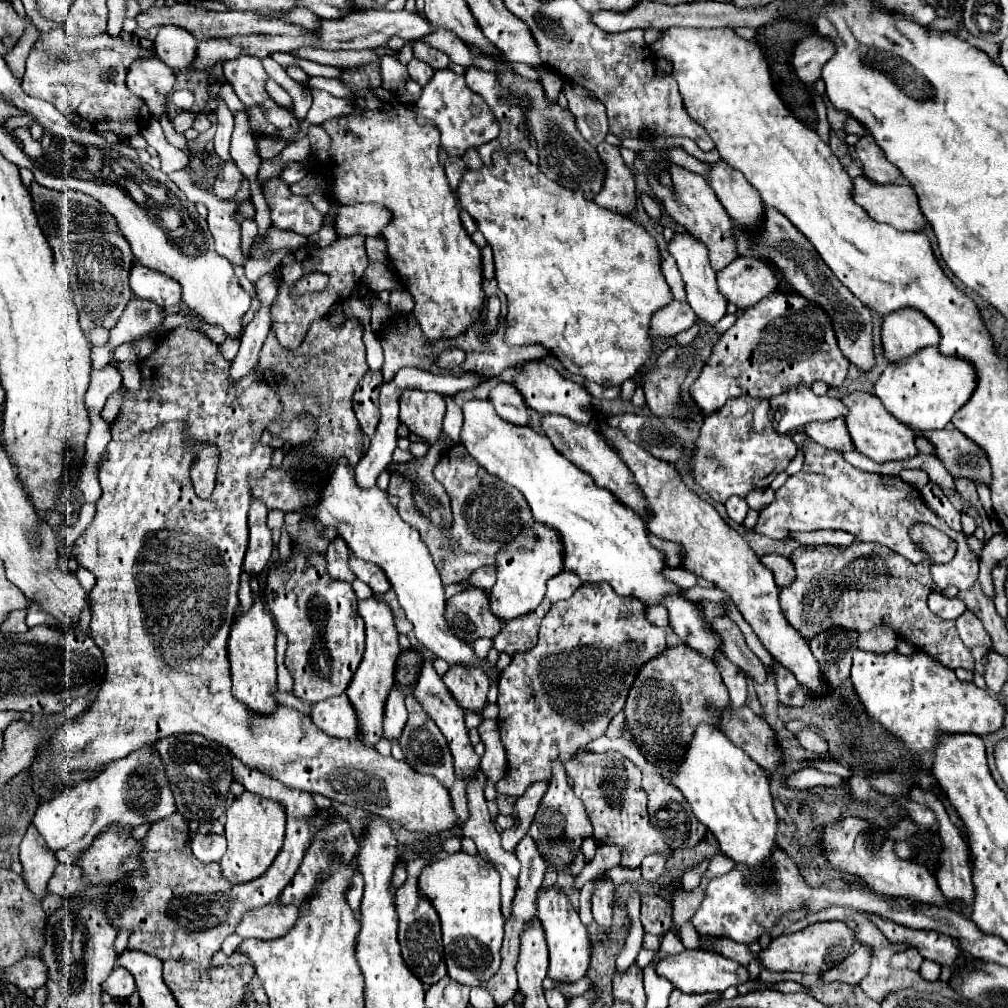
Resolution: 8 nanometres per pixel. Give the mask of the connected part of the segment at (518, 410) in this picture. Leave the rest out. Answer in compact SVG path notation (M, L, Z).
M498 383L490 391L490 401L502 419L506 419L514 425L528 425L530 423L530 415L528 415L528 407L524 403L524 397L520 395L520 391L514 385Z

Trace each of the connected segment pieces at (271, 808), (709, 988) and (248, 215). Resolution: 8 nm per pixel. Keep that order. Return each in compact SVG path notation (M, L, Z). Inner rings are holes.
M250 791L238 795L232 807L226 811L224 835L228 839L228 849L220 859L224 879L236 885L260 877L278 855L284 841L284 829L286 829L286 809L280 805L280 801L272 801L268 797L260 797Z
M686 949L680 955L666 957L664 961L658 963L658 973L670 979L672 985L684 993L724 993L728 987L740 987L742 983L750 981L748 969L738 961L700 949Z
M242 201L240 203L240 209L234 213L234 221L236 223L242 223L244 219L254 219L254 215L256 215L254 203L252 201Z

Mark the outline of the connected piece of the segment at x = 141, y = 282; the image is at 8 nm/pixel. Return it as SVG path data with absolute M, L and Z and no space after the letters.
M134 265L130 271L130 287L132 293L140 299L154 301L160 307L170 307L180 303L180 283L172 277L148 269L144 265Z

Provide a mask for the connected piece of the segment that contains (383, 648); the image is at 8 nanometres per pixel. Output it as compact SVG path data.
M376 597L358 601L358 613L362 615L362 619L366 623L366 651L364 651L358 671L354 673L354 677L346 689L346 695L358 713L362 741L366 745L374 745L382 733L384 703L388 699L390 689L394 687L394 665L400 655L400 645L398 645L398 631L396 631L394 619L392 619L392 611L386 601L380 601Z

